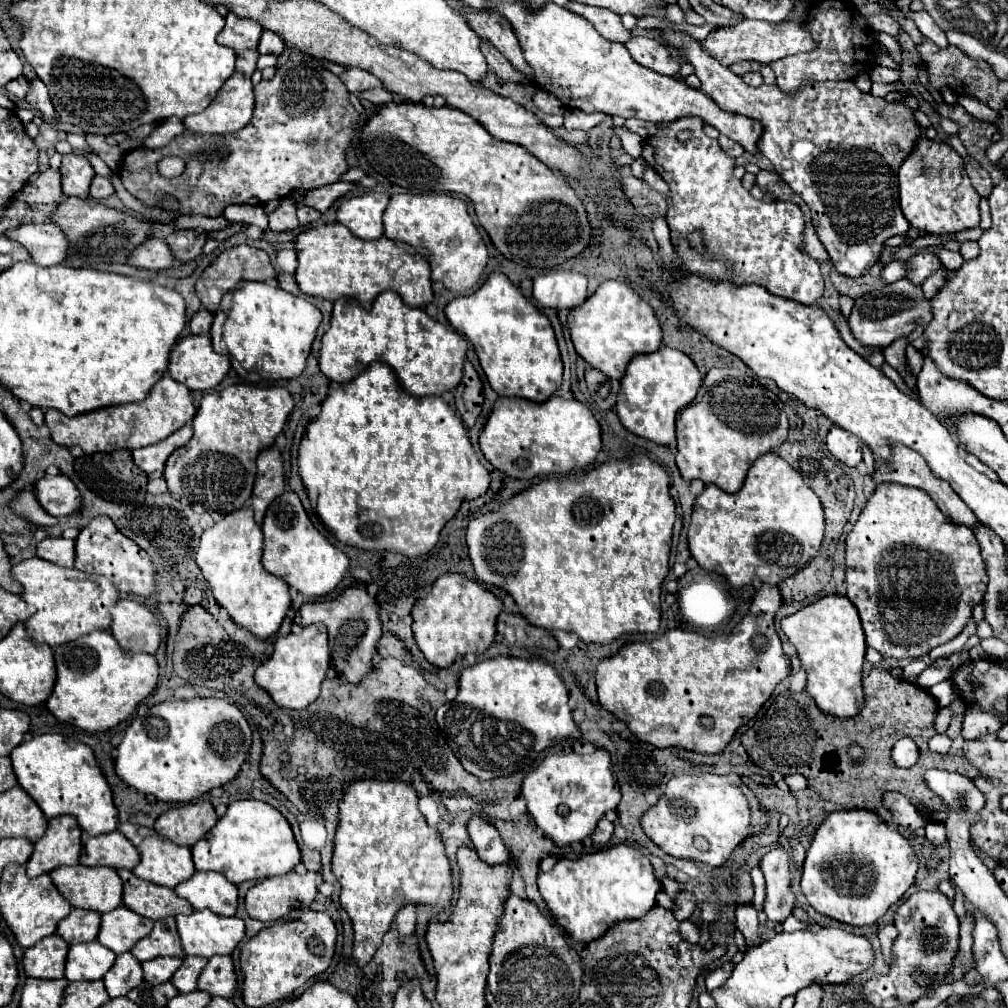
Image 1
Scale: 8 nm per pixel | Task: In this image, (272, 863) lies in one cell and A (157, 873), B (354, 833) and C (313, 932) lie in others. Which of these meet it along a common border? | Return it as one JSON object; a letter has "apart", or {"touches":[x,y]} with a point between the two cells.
{"A":{"touches":[192,859]},"B":"apart","C":"apart"}

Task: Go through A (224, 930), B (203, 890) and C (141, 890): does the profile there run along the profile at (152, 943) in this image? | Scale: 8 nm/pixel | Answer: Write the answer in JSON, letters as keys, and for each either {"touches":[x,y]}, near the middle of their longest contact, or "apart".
{"A":{"touches":[179,936]},"B":"apart","C":{"touches":[165,918]}}

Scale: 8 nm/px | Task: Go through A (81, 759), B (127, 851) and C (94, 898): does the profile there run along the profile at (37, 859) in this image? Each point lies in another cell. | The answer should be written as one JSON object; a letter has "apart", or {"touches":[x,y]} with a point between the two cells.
{"A":{"touches":[70,814]},"B":{"touches":[80,853]},"C":{"touches":[63,865]}}

